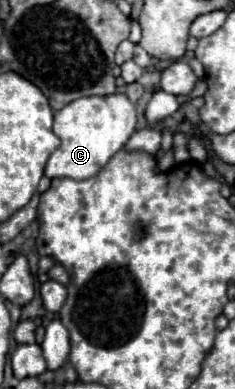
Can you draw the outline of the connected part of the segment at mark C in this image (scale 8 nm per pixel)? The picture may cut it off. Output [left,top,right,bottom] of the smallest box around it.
[44,94,136,178]

